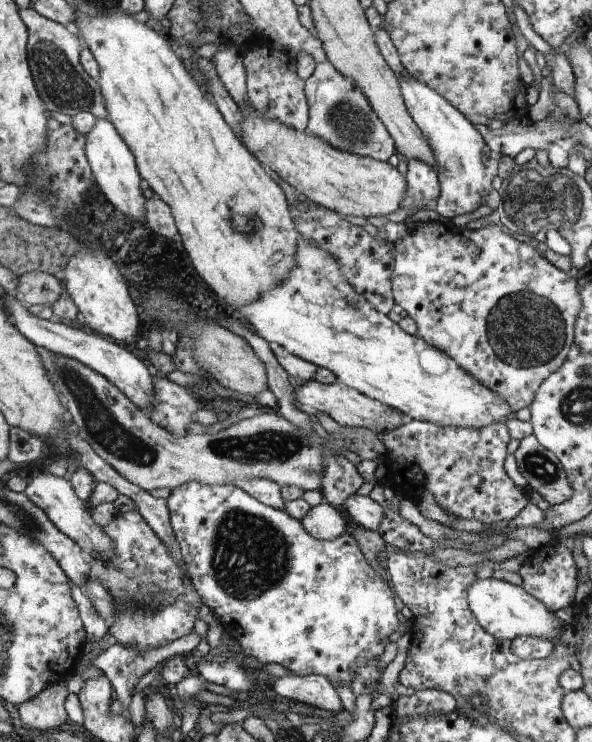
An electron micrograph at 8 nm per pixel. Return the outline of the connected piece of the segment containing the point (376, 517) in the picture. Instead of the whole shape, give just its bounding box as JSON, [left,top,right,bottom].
[343,495,387,531]

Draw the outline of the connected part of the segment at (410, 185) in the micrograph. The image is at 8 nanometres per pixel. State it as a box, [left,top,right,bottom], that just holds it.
[400,159,440,210]

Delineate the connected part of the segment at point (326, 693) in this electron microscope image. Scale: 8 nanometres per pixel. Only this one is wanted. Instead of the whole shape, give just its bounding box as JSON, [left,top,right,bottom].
[271,675,344,714]

